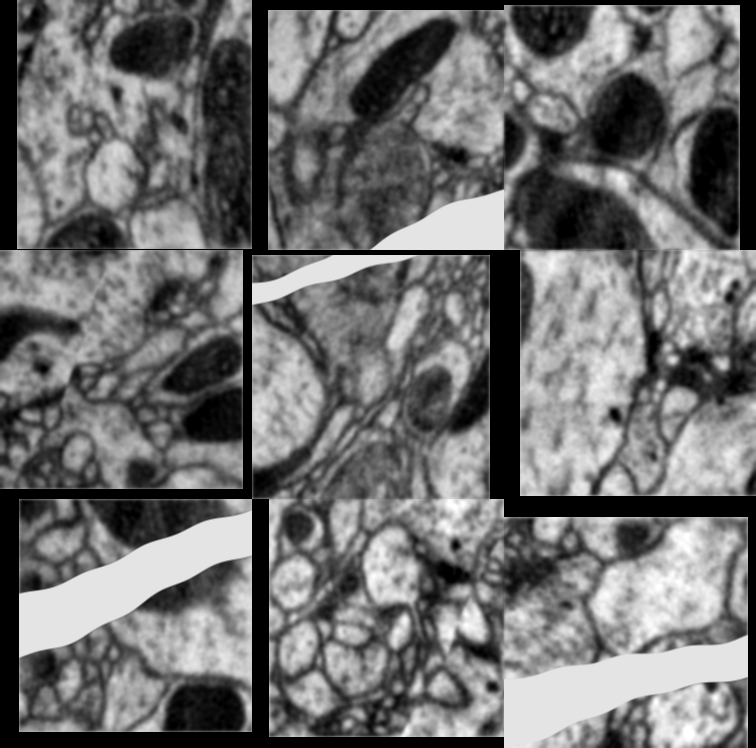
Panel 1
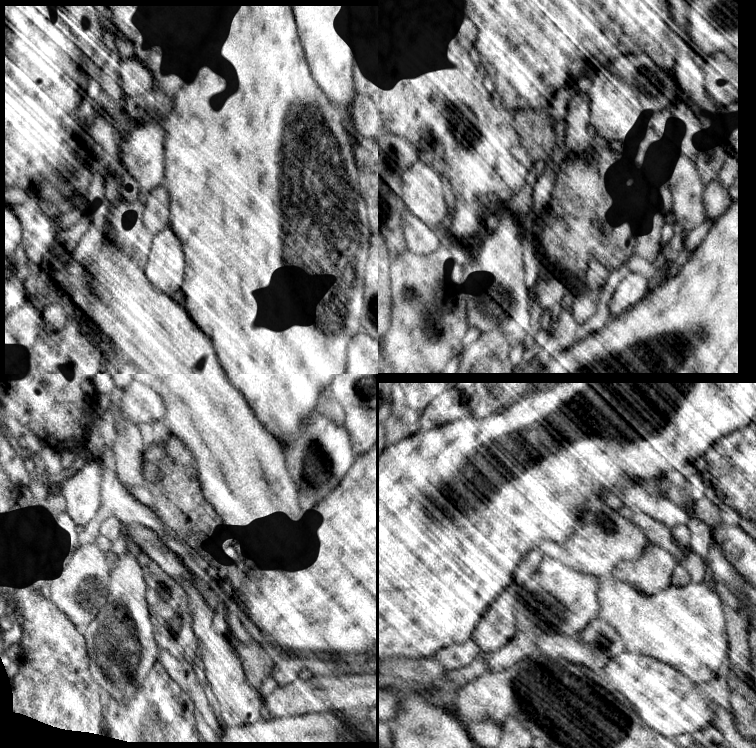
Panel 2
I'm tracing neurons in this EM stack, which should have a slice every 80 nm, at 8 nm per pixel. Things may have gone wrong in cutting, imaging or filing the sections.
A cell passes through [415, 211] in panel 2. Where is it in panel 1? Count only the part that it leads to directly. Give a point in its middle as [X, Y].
[119, 171]

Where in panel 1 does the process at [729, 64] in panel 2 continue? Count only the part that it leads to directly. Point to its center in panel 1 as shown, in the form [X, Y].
[295, 580]

